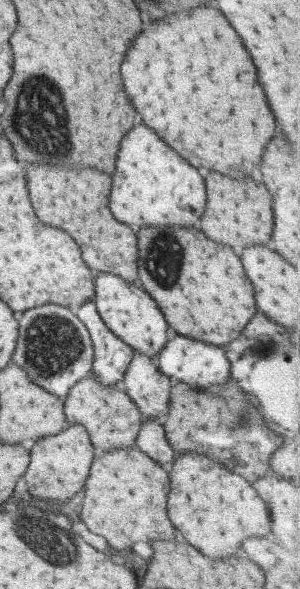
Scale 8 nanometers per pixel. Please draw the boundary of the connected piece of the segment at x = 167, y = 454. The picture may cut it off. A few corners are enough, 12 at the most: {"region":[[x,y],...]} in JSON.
{"region":[[143,420],[135,442],[160,466],[176,459],[162,422]]}

